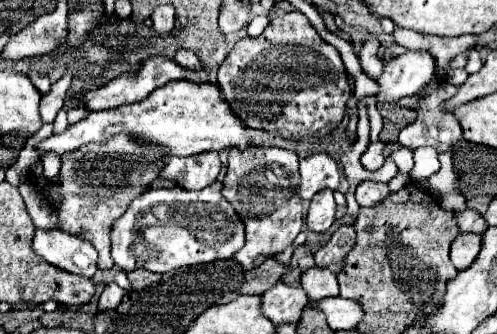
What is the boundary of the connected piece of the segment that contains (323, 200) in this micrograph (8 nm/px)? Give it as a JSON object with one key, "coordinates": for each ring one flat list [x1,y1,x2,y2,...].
{"coordinates":[[323,190,311,200,305,222,307,222,307,228,311,232,317,232,317,234,323,234,333,226,333,222,335,222,335,200,333,200,331,190]]}

